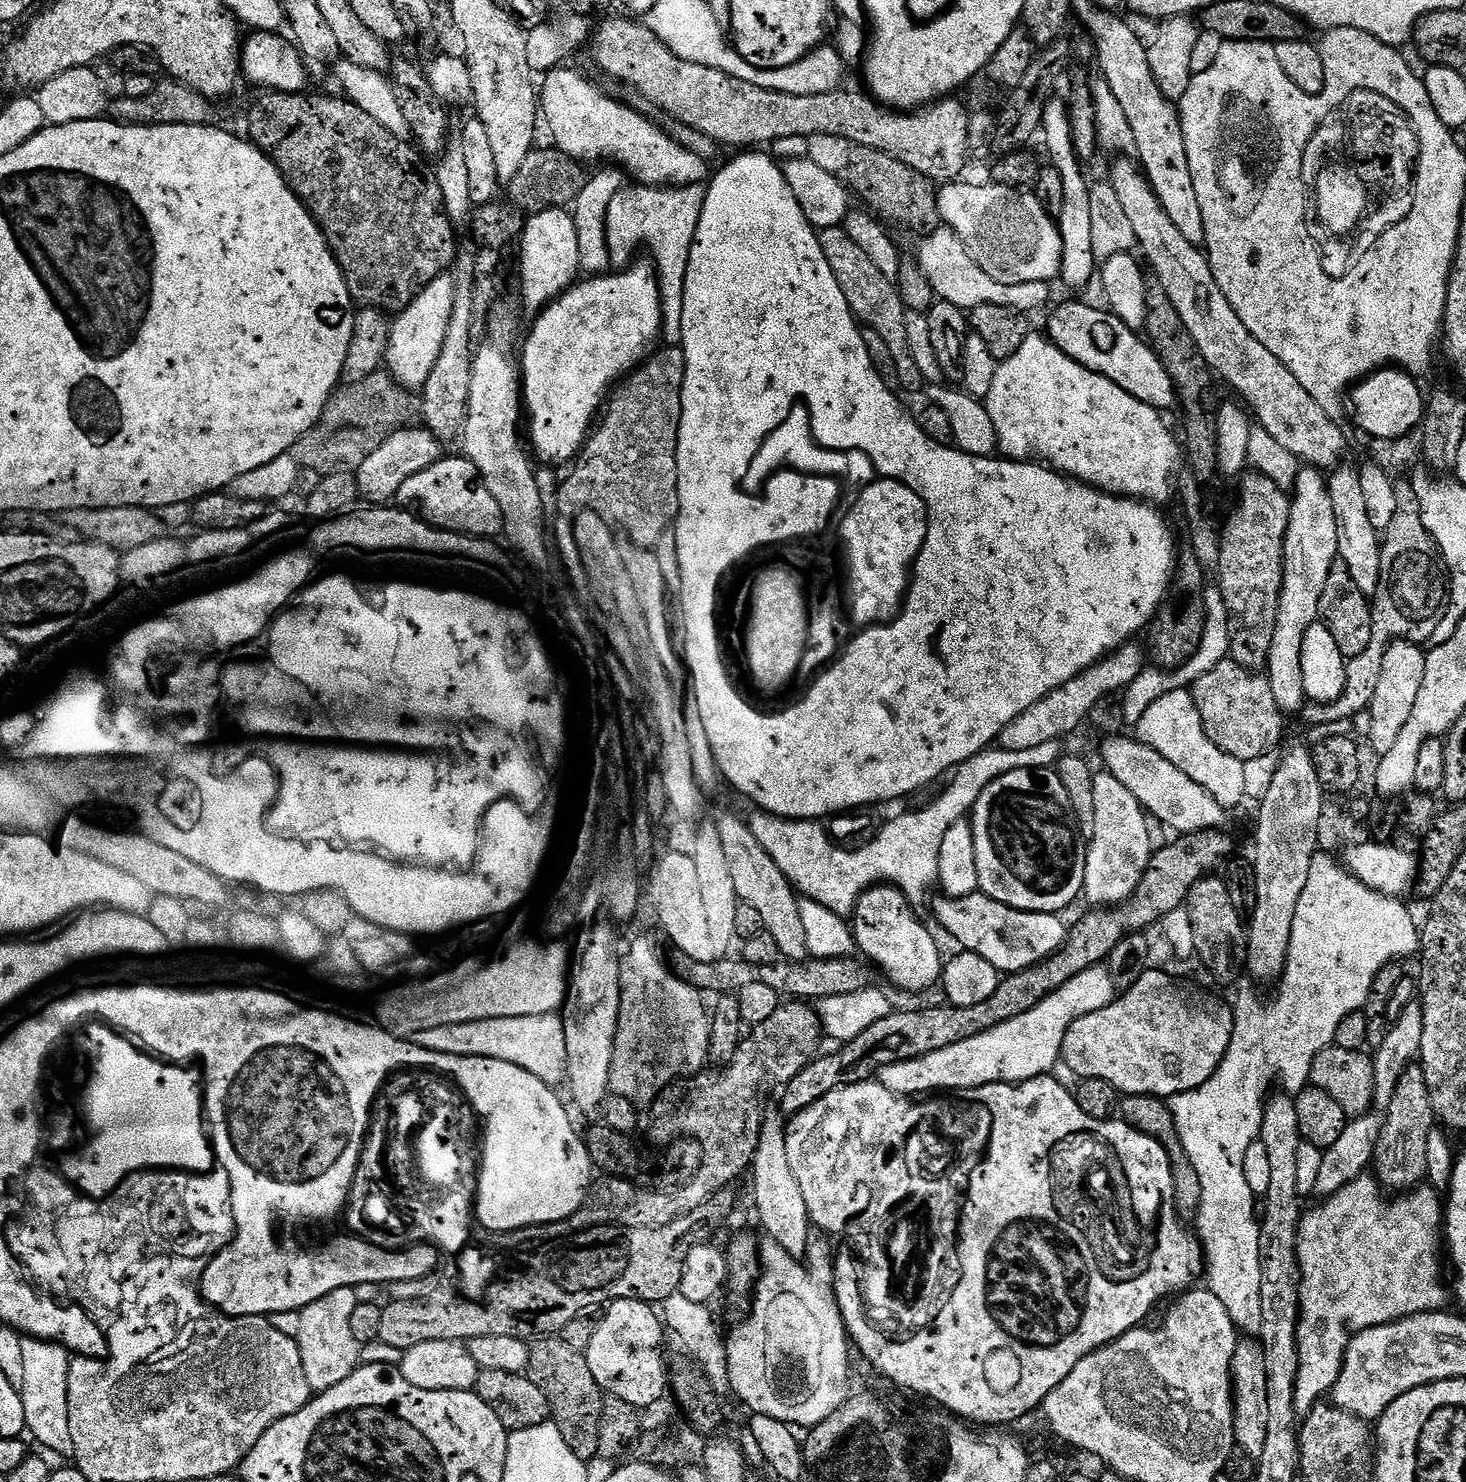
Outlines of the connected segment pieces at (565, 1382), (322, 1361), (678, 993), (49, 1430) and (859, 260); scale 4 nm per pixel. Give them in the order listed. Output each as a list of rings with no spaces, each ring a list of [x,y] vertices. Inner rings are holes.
[[[564,1338],[539,1339],[531,1345],[530,1362],[527,1377],[546,1394],[546,1402],[550,1402],[552,1411],[551,1423],[566,1438],[566,1446],[578,1454],[585,1462],[595,1461],[599,1457],[598,1438],[602,1430],[602,1410],[606,1394],[594,1382],[594,1374],[590,1374],[588,1357],[572,1344],[567,1344]]]
[[[343,1288],[318,1303],[304,1309],[300,1315],[300,1329],[294,1337],[296,1345],[300,1348],[302,1370],[306,1374],[313,1393],[325,1394],[345,1384],[357,1371],[360,1360],[361,1345],[354,1342],[354,1333],[350,1331],[350,1317],[354,1310],[362,1303],[357,1289]]]
[[[636,940],[632,944],[632,949],[627,949],[626,955],[620,962],[620,977],[622,978],[622,1010],[620,1011],[620,1021],[618,1022],[618,1034],[616,1035],[616,1057],[612,1063],[612,1088],[615,1095],[625,1096],[630,1098],[630,1102],[634,1102],[638,1106],[651,1105],[653,1101],[659,1097],[660,1093],[667,1089],[668,1085],[673,1083],[677,1078],[687,1078],[693,1074],[699,1074],[705,1071],[708,1058],[710,1060],[710,1053],[713,1041],[713,1025],[714,1018],[708,1013],[708,1008],[704,1005],[706,1000],[705,993],[701,992],[695,984],[689,984],[688,981],[680,979],[671,967],[664,965],[664,952],[652,940]]]
[[[36,1338],[25,1339],[22,1343],[22,1382],[18,1391],[24,1407],[24,1422],[27,1435],[33,1436],[45,1453],[53,1452],[56,1456],[72,1456],[74,1442],[70,1442],[70,1414],[68,1413],[68,1369],[70,1367],[69,1353],[54,1342],[41,1342]]]
[[[843,226],[823,229],[819,233],[819,238],[822,250],[834,270],[838,282],[844,287],[844,293],[852,306],[852,311],[856,313],[857,317],[862,318],[865,325],[868,323],[867,327],[871,331],[882,334],[882,338],[886,338],[896,363],[895,379],[901,380],[908,388],[918,387],[919,384],[922,384],[922,377],[918,370],[918,362],[914,362],[914,354],[910,350],[910,342],[906,334],[908,318],[904,300],[899,294],[897,285],[888,280],[886,274],[882,274],[882,270],[878,270],[878,266],[874,266],[874,261],[863,252],[862,246],[858,246],[858,242],[854,242],[854,238],[850,238],[850,234]]]

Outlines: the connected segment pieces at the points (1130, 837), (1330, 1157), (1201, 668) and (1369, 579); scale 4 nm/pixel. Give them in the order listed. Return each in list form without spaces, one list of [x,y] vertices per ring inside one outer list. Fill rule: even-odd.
[[[1106,770],[1096,772],[1094,778],[1094,822],[1090,825],[1090,839],[1088,840],[1088,857],[1086,858],[1086,878],[1084,879],[1083,899],[1089,900],[1092,906],[1117,906],[1125,904],[1138,890],[1144,875],[1148,870],[1148,863],[1152,861],[1154,845],[1152,845],[1152,832],[1148,829],[1149,817],[1144,808]]]
[[[1412,1002],[1400,1012],[1397,1020],[1391,1021],[1388,1033],[1384,1041],[1375,1049],[1372,1056],[1374,1066],[1374,1082],[1376,1083],[1376,1099],[1374,1101],[1375,1110],[1369,1111],[1367,1116],[1357,1116],[1349,1119],[1346,1130],[1342,1130],[1342,1135],[1334,1146],[1323,1149],[1322,1167],[1320,1167],[1318,1178],[1314,1185],[1317,1197],[1327,1198],[1334,1195],[1342,1186],[1354,1182],[1359,1176],[1365,1175],[1369,1171],[1370,1165],[1375,1158],[1375,1147],[1378,1144],[1378,1136],[1382,1131],[1384,1113],[1390,1106],[1391,1098],[1394,1097],[1398,1082],[1402,1079],[1402,1074],[1406,1073],[1408,1067],[1420,1055],[1422,1046],[1422,1010],[1419,1003]]]
[[[1216,586],[1209,587],[1204,596],[1206,606],[1205,636],[1202,638],[1201,645],[1198,646],[1197,653],[1183,666],[1172,671],[1165,671],[1157,666],[1145,667],[1144,672],[1138,674],[1138,678],[1134,678],[1134,682],[1123,695],[1125,725],[1136,726],[1146,710],[1150,708],[1152,703],[1157,702],[1158,698],[1162,698],[1163,695],[1170,694],[1171,691],[1176,691],[1179,688],[1191,689],[1192,685],[1198,682],[1198,678],[1202,678],[1202,674],[1210,674],[1210,670],[1214,670],[1214,666],[1218,666],[1218,662],[1229,659],[1232,635],[1228,629],[1226,602],[1219,587]]]
[[[1344,467],[1332,468],[1327,477],[1330,502],[1334,502],[1334,518],[1338,522],[1338,550],[1340,551],[1338,560],[1346,566],[1350,578],[1354,578],[1354,583],[1358,585],[1358,590],[1362,590],[1362,594],[1372,598],[1378,590],[1378,580],[1382,570],[1380,557],[1382,536],[1374,530],[1374,526],[1370,526],[1359,471],[1355,467],[1353,469]]]

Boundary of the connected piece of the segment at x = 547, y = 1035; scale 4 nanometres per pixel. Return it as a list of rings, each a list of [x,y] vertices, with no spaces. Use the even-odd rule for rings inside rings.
[[[556,1014],[534,1018],[486,1018],[478,1022],[434,1026],[430,1030],[411,1033],[410,1039],[422,1046],[422,1050],[438,1054],[498,1058],[498,1062],[522,1066],[522,1070],[534,1074],[534,1078],[553,1086],[563,1085],[566,1080],[566,1034],[563,1019]]]

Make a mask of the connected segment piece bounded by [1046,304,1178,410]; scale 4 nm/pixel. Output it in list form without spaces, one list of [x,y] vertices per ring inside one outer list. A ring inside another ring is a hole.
[[[1092,304],[1058,305],[1048,320],[1048,339],[1071,360],[1086,366],[1091,372],[1110,378],[1110,382],[1122,386],[1122,390],[1138,398],[1138,402],[1146,402],[1157,410],[1175,409],[1178,404],[1176,386],[1151,344],[1111,310],[1101,308]]]

